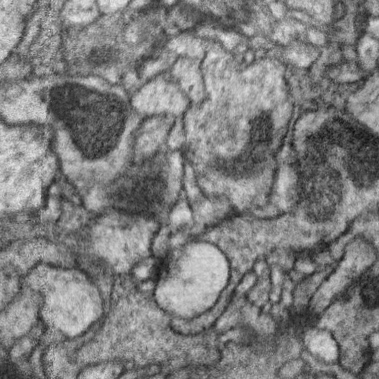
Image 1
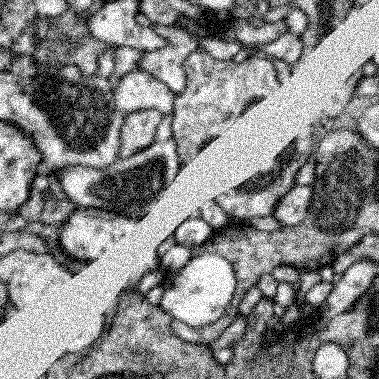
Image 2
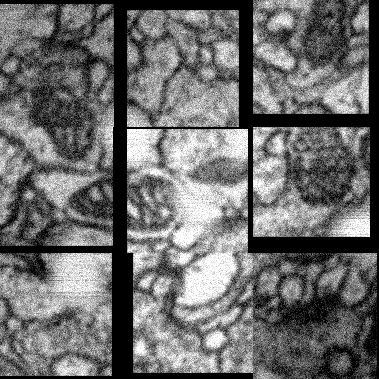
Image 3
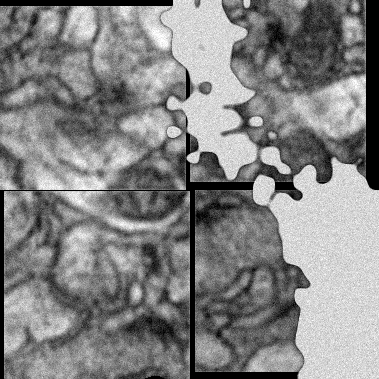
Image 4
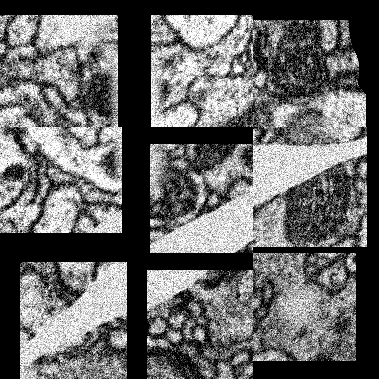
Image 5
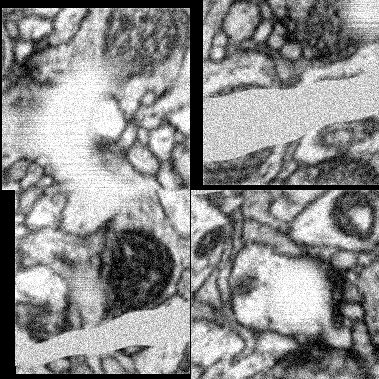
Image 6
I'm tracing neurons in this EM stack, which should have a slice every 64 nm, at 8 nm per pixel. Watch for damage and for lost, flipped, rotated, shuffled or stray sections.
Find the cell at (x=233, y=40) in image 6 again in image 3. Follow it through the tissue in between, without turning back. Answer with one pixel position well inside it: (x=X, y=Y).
(x=229, y=55)

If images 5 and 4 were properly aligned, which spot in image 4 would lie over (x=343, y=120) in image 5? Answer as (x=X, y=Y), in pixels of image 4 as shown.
(x=349, y=98)

